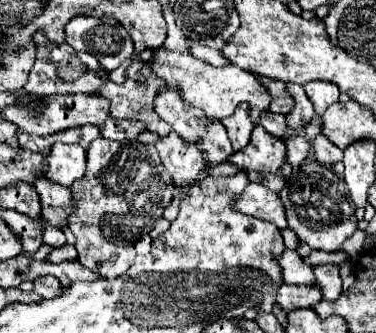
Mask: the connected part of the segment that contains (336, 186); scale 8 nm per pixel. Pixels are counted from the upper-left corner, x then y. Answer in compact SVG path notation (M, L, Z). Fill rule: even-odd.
M311 162L293 170L285 188L279 192L279 198L285 206L289 228L295 230L299 240L307 242L313 250L335 252L357 230L357 216L347 198L343 178L319 162Z

